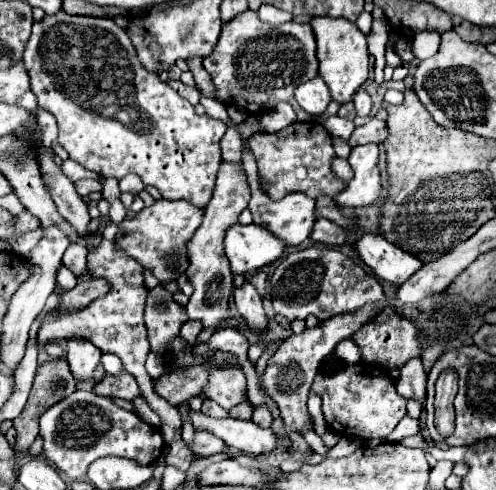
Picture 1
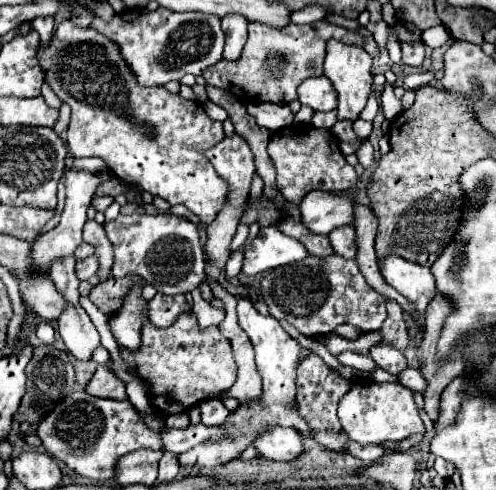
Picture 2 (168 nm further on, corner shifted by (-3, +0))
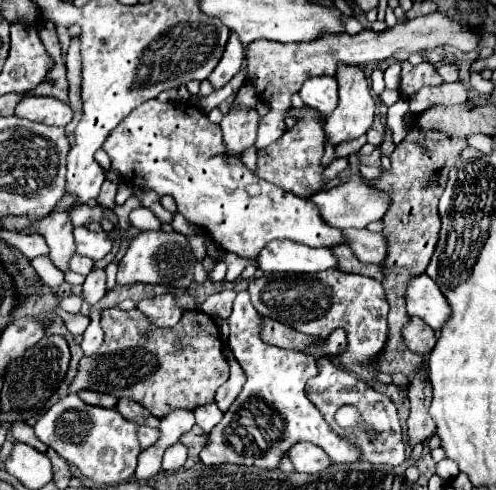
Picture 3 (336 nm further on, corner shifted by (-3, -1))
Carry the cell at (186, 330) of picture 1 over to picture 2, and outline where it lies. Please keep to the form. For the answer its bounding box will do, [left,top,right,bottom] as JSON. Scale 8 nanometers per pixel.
[191,290,225,330]

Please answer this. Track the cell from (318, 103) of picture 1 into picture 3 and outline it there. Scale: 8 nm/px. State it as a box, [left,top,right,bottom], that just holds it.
[299,77,337,115]

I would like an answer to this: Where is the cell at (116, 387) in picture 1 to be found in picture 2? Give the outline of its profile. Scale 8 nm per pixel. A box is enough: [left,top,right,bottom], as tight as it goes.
[85,366,127,400]

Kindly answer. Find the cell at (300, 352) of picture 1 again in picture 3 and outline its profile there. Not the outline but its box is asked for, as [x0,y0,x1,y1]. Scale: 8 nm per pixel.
[307,357,405,465]

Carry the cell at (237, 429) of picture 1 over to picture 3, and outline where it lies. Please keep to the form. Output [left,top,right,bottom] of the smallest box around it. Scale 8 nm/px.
[289,443,333,473]

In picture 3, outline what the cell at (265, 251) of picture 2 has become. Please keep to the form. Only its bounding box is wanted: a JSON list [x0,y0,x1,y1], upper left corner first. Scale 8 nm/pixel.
[257,241,339,273]

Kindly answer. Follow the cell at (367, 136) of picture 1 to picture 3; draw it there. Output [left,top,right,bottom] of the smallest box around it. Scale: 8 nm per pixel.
[323,157,348,183]

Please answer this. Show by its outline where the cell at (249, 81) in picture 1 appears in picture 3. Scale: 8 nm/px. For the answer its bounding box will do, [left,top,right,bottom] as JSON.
[247,13,479,149]

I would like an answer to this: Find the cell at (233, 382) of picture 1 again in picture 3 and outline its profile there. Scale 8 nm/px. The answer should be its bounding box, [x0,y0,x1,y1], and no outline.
[69,307,229,417]

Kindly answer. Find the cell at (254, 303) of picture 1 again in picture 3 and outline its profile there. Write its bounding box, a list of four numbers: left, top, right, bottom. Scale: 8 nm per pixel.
[199,291,361,469]

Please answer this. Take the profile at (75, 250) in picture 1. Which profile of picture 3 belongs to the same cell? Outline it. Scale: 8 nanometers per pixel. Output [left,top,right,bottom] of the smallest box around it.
[73,225,113,261]

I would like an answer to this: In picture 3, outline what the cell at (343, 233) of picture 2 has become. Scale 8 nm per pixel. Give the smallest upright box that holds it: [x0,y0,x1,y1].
[343,229,387,263]

